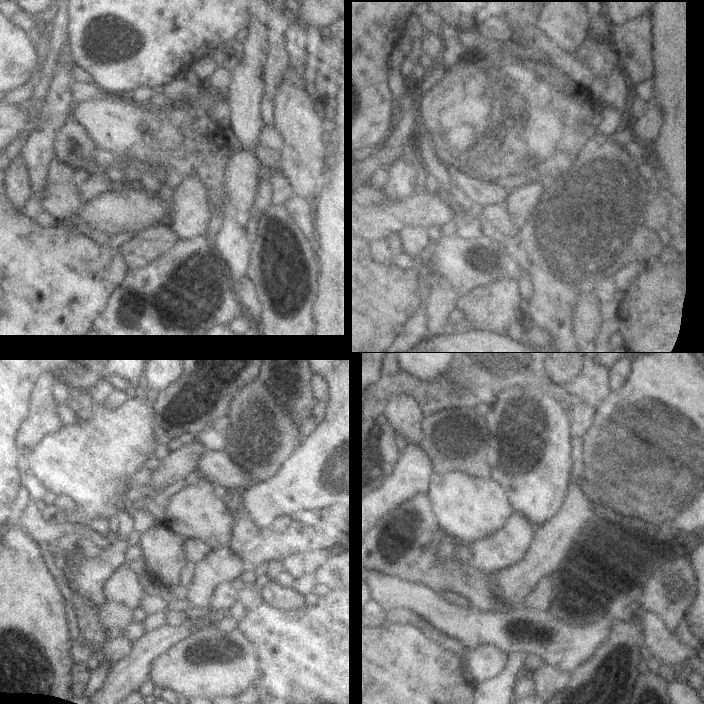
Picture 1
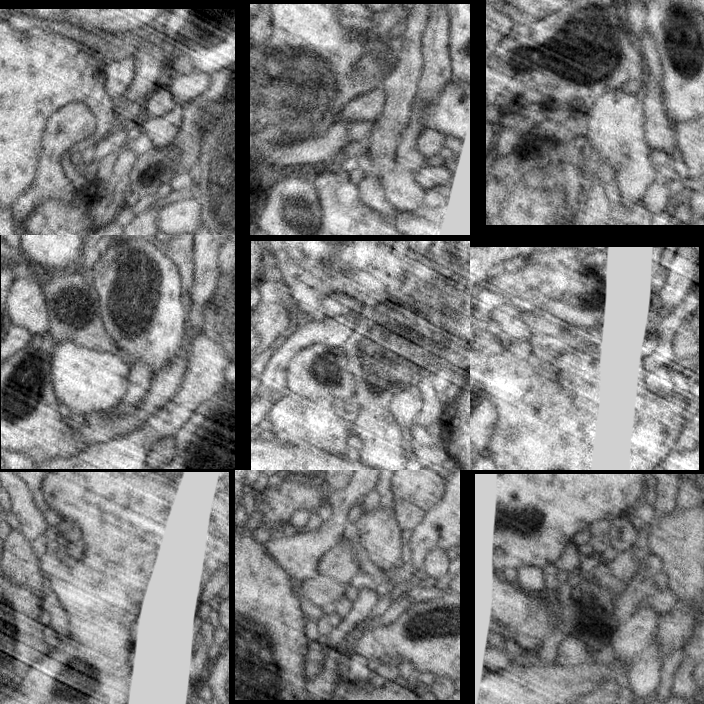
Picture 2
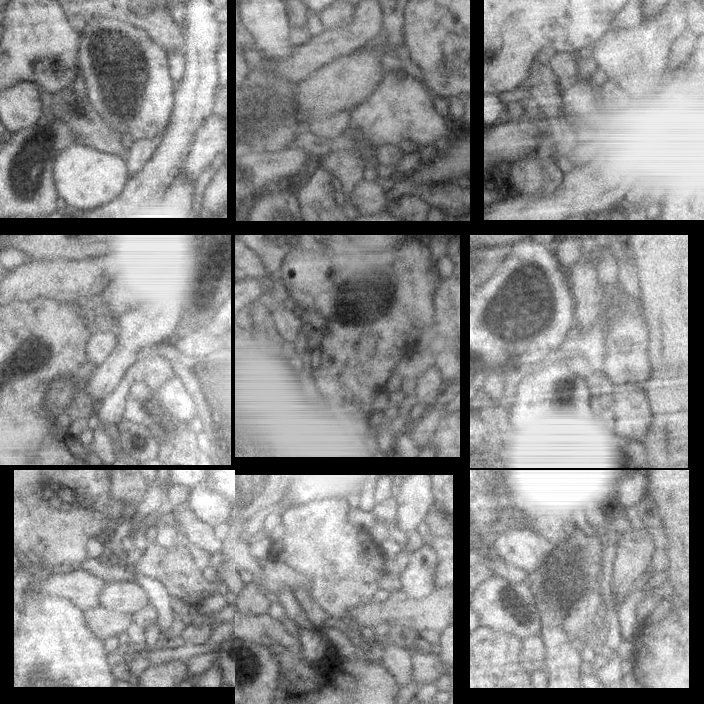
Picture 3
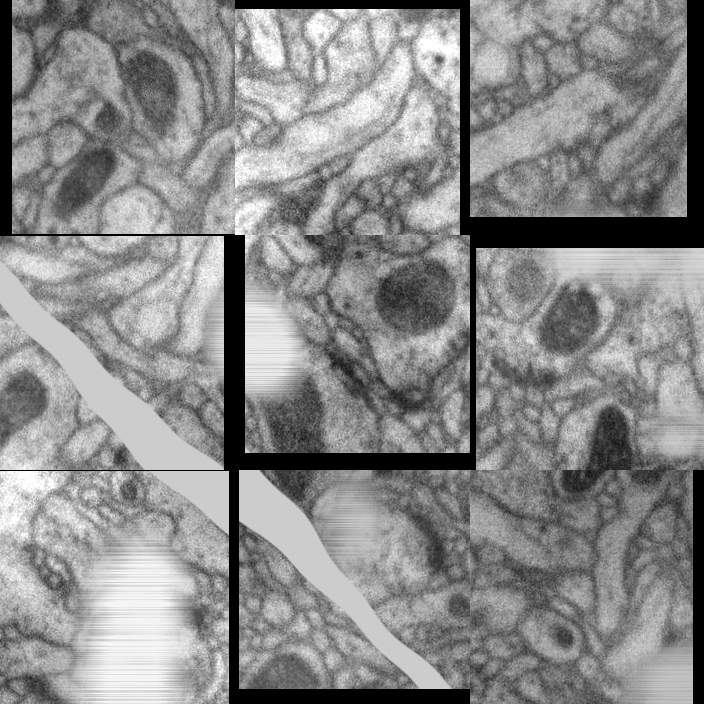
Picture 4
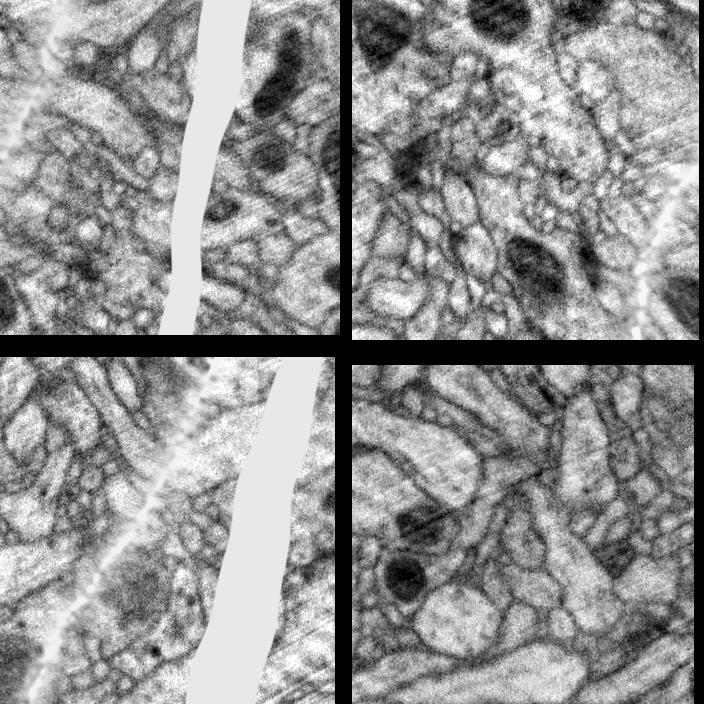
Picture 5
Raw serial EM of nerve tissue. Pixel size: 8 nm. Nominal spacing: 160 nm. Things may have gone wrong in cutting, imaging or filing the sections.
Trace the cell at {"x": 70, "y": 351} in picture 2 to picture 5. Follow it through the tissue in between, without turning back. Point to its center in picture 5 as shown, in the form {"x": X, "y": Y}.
{"x": 457, "y": 619}

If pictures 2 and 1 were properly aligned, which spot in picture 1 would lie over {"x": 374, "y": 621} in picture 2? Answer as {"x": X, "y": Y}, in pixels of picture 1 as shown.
{"x": 153, "y": 649}

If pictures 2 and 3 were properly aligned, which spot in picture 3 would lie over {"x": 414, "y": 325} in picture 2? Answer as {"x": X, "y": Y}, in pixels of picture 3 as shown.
{"x": 587, "y": 552}

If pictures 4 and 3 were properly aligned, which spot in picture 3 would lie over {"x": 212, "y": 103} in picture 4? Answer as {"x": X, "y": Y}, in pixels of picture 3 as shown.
{"x": 170, "y": 73}

